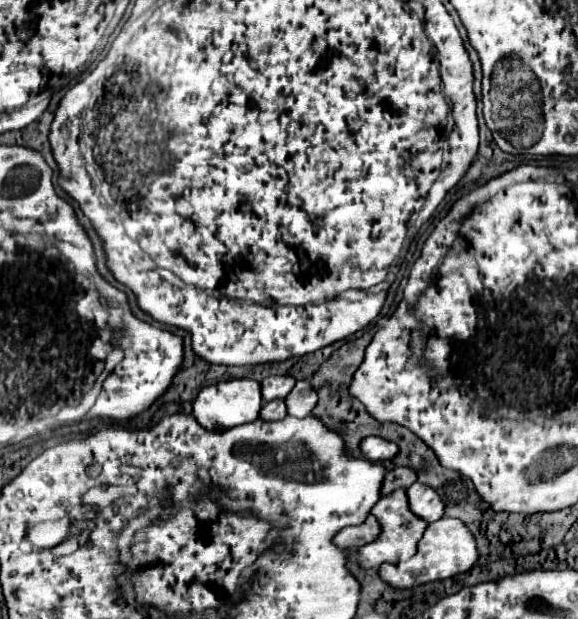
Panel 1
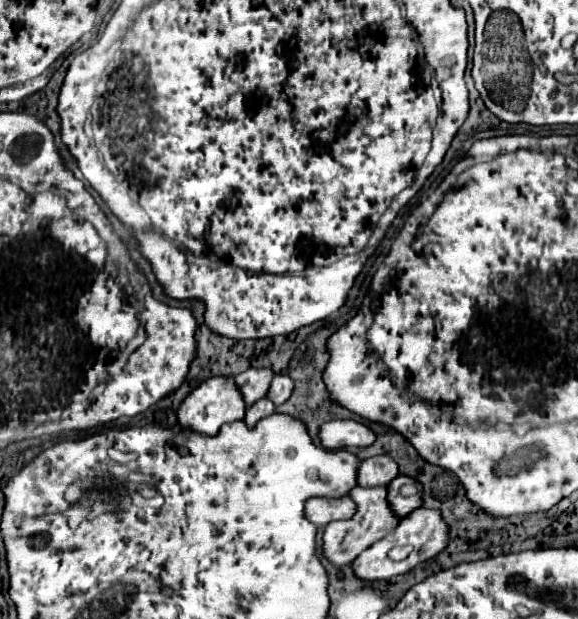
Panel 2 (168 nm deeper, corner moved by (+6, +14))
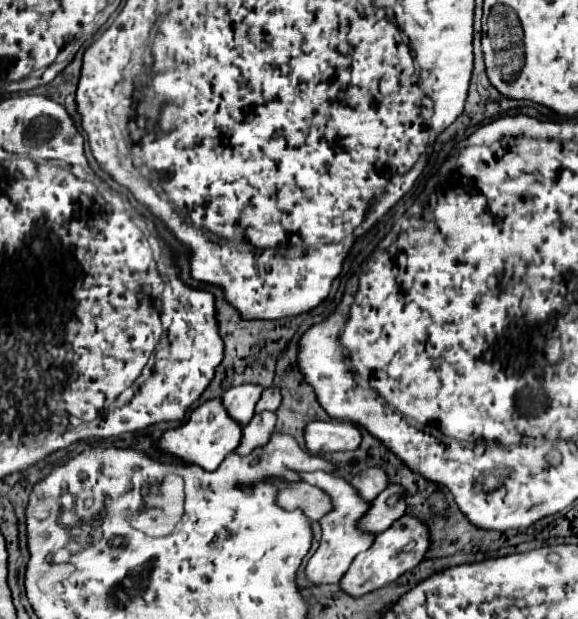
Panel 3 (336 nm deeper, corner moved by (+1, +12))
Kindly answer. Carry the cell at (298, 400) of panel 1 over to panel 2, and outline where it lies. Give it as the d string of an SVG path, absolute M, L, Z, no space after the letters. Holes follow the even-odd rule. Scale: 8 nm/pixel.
M275 375L273 381L271 381L271 387L267 391L267 397L275 403L275 405L281 405L289 399L289 395L293 393L293 383L289 381L289 377L285 375Z

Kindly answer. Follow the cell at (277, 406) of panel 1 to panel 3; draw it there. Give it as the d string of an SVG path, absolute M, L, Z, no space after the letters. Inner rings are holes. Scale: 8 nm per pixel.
M272 411L256 413L252 417L252 421L248 425L244 425L244 429L242 429L242 441L238 445L238 451L242 455L246 455L256 447L266 445L274 431L274 425L276 425L276 413L272 413Z

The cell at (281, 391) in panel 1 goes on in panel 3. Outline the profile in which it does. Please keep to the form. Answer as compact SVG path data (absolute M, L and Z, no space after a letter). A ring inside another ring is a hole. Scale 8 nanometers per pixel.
M244 383L244 385L232 387L230 391L226 391L222 401L224 401L224 407L228 409L228 413L234 415L234 419L240 425L246 425L254 417L254 407L256 407L262 391L264 389L258 387L256 383Z

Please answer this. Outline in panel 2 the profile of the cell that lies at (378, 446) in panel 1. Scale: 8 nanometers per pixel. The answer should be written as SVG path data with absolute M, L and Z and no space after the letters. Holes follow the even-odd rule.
M355 419L327 421L319 427L319 439L325 449L367 447L373 443L373 431Z

